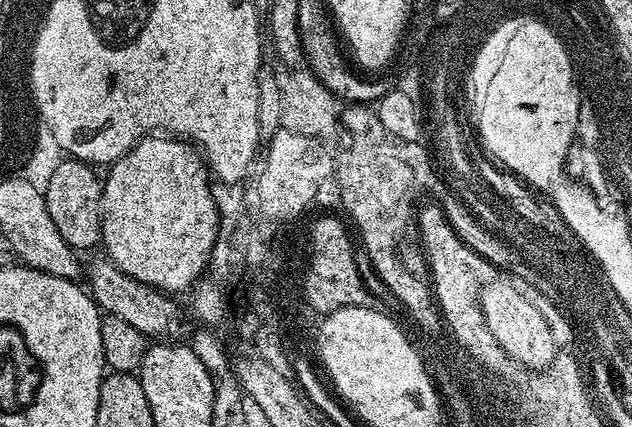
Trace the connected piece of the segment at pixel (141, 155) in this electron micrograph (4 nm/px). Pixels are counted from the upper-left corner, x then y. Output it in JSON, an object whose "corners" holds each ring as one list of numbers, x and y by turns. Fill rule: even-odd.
{"corners":[[149,135,138,142,125,157,120,157,117,161,112,162,107,173,102,181,104,190,102,191,102,203,100,204,100,236,102,238,102,249,108,260,113,261,122,271,126,271,126,275,130,275,147,285,153,285,156,289,162,289,169,295,180,295,183,289,185,291,191,290,205,276,204,268,206,270,209,268,212,251,221,225,220,211,212,198,213,186,210,184,210,170,203,156,183,139,177,139,171,135]]}

